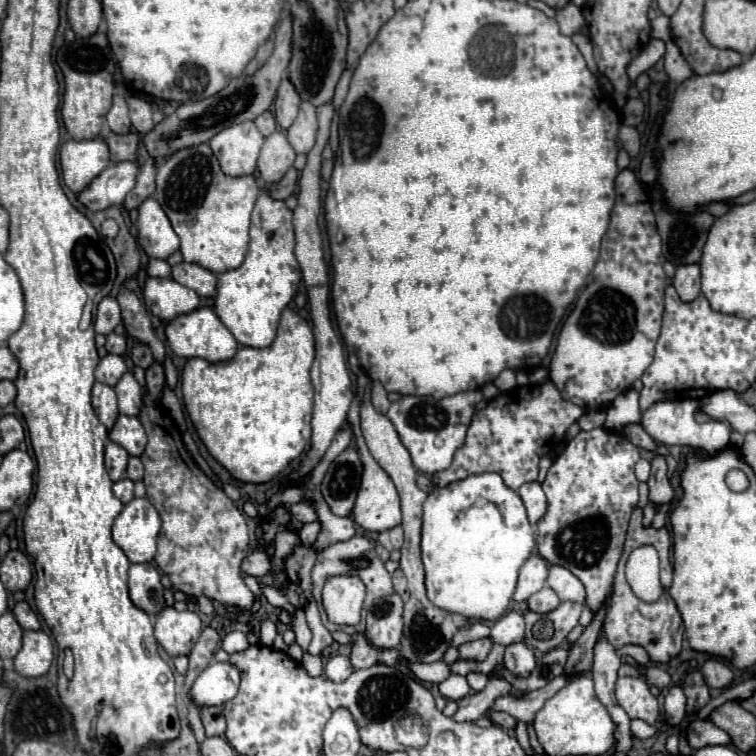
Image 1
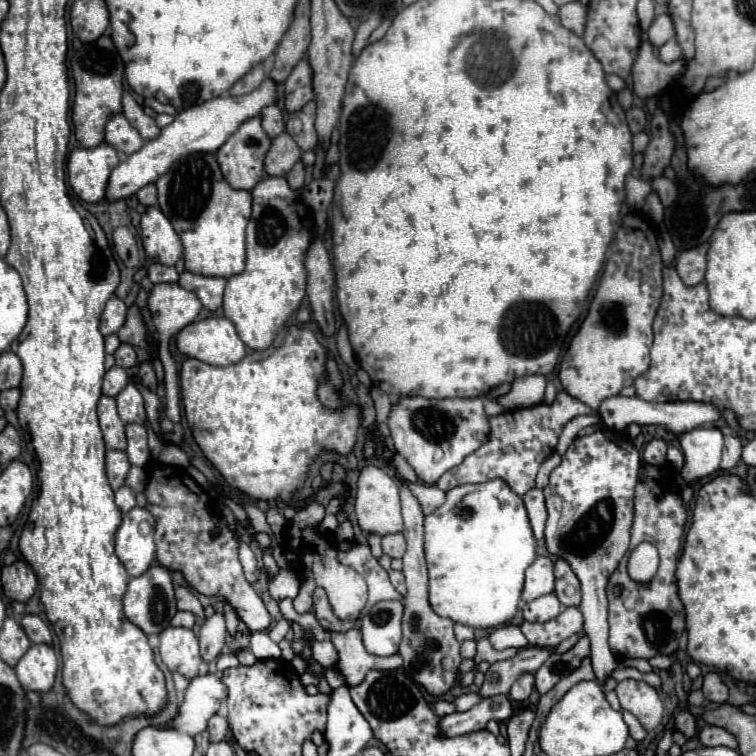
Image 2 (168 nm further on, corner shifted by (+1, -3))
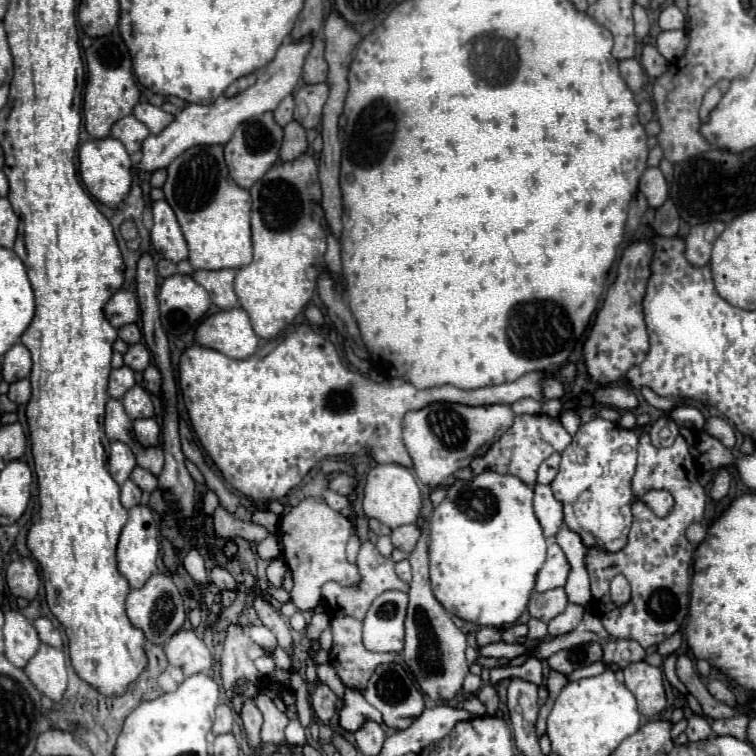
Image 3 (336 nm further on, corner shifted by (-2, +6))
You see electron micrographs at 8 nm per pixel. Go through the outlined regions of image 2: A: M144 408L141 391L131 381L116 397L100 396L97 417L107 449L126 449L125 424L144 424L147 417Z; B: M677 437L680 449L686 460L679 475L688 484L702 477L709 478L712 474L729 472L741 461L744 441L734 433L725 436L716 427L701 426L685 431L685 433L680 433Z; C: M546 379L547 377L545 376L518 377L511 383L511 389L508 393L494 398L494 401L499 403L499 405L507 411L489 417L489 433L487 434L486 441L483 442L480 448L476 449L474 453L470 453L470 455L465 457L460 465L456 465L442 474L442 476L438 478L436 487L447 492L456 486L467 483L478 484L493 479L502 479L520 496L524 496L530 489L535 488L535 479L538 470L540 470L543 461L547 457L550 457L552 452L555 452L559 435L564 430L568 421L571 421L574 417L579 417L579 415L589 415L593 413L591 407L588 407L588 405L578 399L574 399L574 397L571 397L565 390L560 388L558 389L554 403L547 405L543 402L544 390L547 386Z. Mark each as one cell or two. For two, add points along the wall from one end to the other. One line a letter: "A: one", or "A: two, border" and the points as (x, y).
A: two, border (115, 397), (117, 415), (125, 423)
B: two, border (725, 436), (718, 468), (720, 472)
C: two, border (542, 402), (524, 406), (506, 409)

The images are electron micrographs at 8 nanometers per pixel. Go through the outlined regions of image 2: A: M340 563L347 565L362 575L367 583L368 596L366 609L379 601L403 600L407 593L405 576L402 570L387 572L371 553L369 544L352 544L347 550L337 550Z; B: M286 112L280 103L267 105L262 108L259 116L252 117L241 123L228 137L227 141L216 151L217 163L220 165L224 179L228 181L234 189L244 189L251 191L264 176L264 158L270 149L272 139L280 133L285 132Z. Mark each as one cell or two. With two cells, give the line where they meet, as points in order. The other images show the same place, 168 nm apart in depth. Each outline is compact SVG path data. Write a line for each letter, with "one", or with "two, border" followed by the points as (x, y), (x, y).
A: two, border (389, 572), (389, 582), (402, 596)
B: two, border (259, 116), (261, 128), (272, 138)

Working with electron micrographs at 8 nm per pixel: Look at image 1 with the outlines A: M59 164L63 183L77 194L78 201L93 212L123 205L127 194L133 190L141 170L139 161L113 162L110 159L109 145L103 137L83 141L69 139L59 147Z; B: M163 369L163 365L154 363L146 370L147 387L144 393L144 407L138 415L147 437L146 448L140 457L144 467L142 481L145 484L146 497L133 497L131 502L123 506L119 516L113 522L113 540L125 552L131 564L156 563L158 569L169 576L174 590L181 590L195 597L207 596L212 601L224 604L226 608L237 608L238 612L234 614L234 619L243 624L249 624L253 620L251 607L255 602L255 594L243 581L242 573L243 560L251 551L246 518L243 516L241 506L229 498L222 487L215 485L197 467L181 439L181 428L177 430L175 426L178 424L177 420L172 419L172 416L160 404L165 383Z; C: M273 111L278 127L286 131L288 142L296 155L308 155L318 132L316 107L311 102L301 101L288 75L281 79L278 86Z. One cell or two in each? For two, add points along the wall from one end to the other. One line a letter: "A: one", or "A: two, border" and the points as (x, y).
A: two, border (113, 162), (95, 179), (77, 195)
B: two, border (146, 496), (161, 522), (155, 540), (156, 548), (153, 561)
C: two, border (302, 101), (298, 107), (297, 115), (286, 131)

